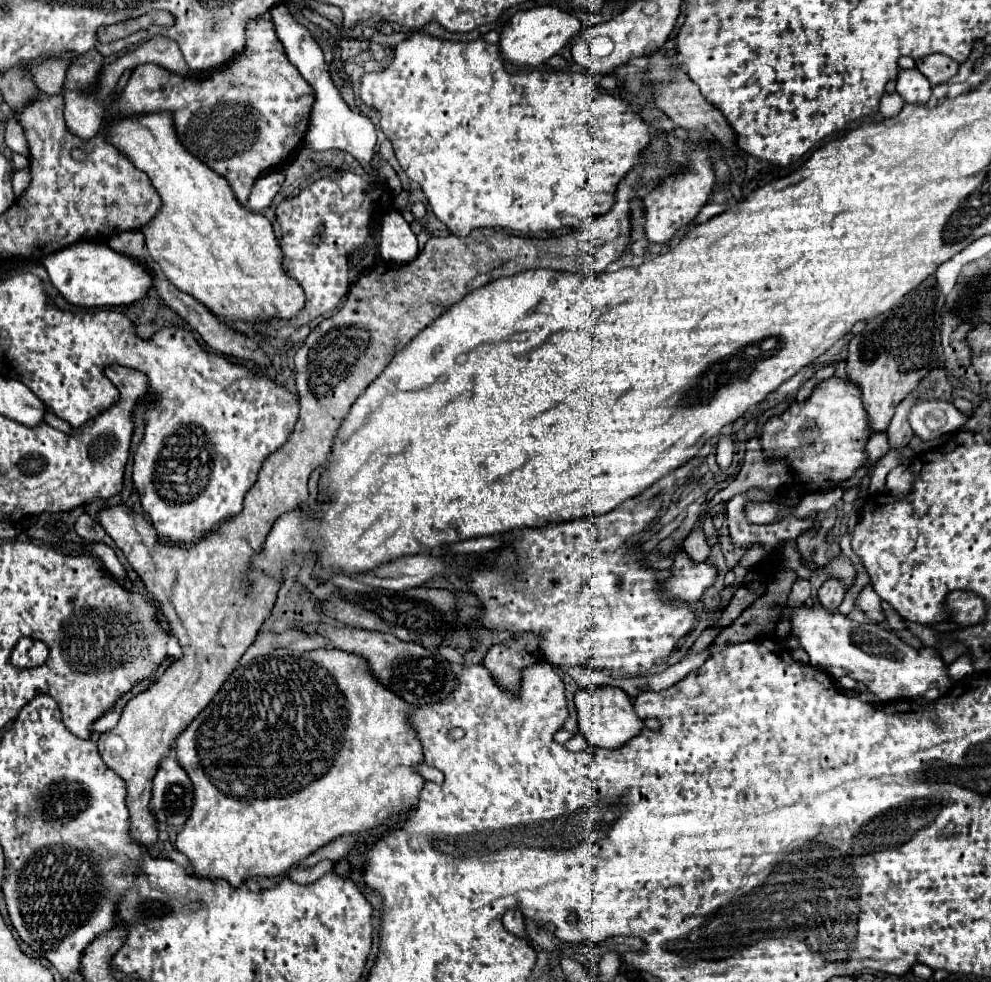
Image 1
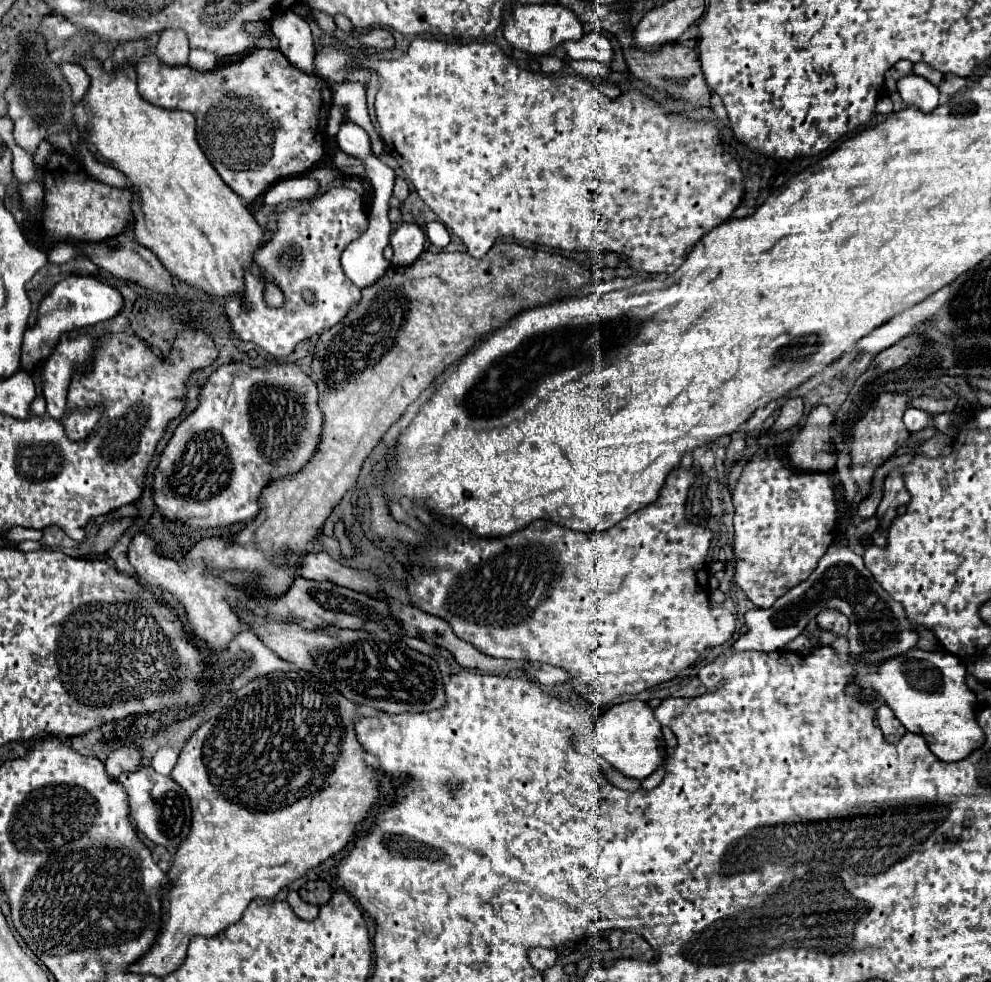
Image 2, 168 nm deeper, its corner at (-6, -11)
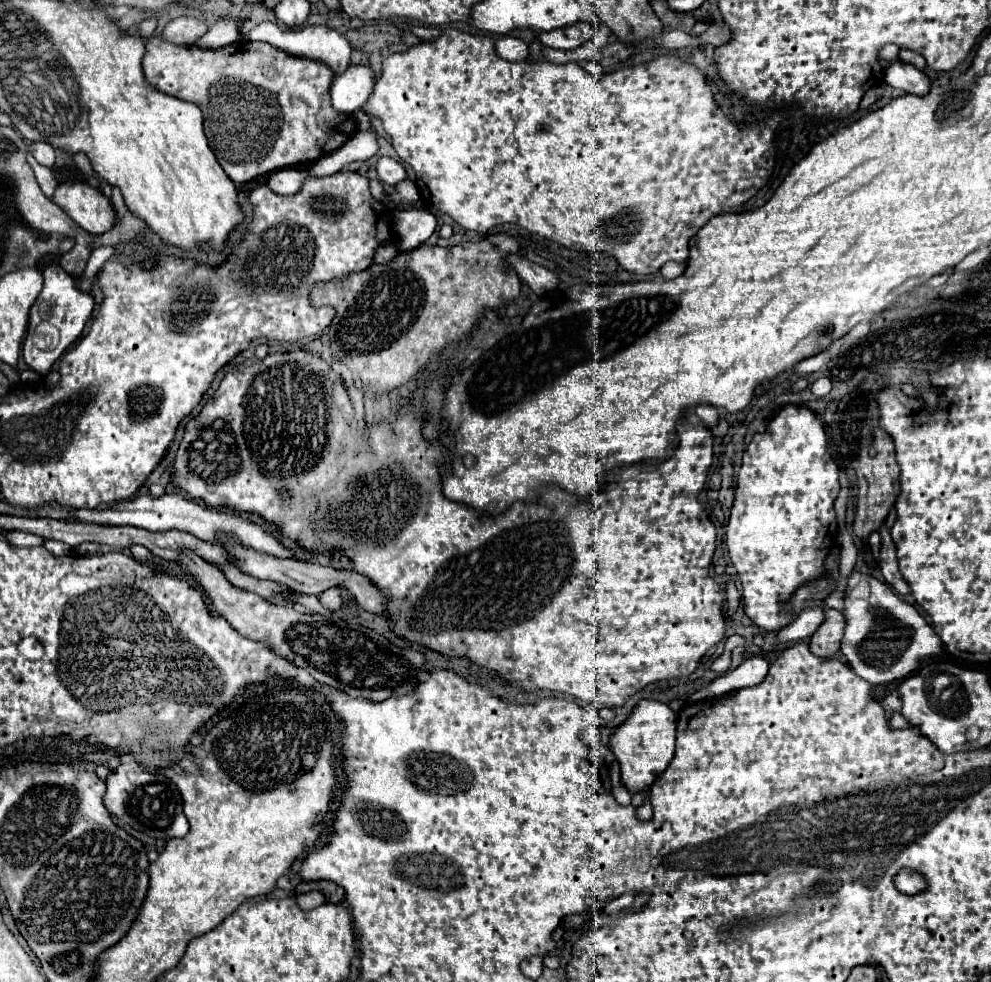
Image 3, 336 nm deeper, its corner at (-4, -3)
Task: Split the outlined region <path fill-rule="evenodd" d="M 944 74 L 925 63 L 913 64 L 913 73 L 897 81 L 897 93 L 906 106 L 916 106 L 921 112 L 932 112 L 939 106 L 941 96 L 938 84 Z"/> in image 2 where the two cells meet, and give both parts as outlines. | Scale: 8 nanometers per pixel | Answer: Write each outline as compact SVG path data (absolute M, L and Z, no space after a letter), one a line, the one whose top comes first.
M917 63L913 64L913 74L928 80L928 82L934 84L934 86L938 87L938 84L944 80L944 74L941 74L939 70L935 70L932 66L929 66L925 63Z
M913 73L897 81L897 93L906 106L916 106L925 113L932 112L941 102L937 86Z

